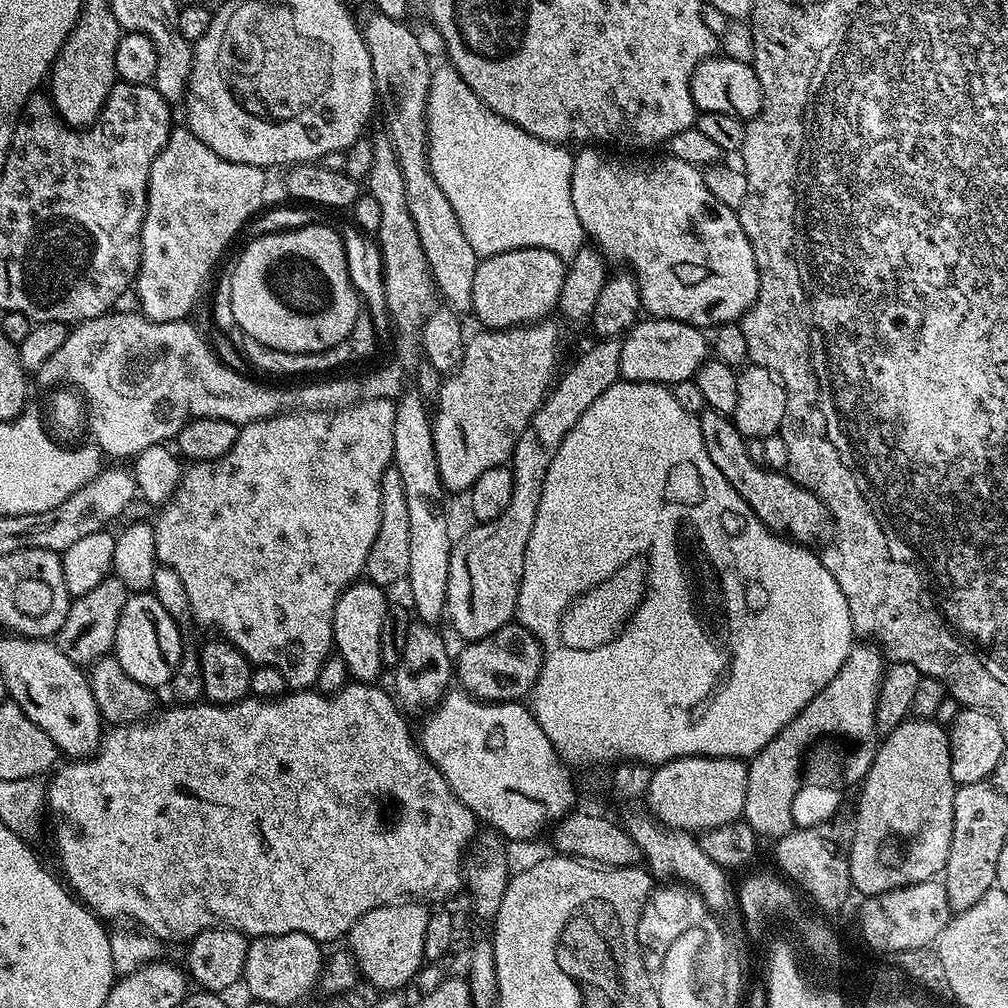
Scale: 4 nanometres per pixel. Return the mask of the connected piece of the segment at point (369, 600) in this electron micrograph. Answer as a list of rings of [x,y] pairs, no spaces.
[[[357,582],[348,586],[334,606],[332,643],[335,655],[340,656],[342,662],[346,662],[349,677],[362,684],[379,681],[380,672],[382,673],[384,668],[380,635],[382,618],[386,618],[386,610],[390,607],[390,600],[384,597],[384,592],[385,589],[381,585]]]

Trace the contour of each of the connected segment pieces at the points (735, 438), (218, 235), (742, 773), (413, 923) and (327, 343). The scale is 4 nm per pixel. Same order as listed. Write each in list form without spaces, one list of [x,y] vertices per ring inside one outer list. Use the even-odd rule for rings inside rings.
[[[705,407],[704,411],[699,413],[698,419],[702,430],[702,442],[706,442],[706,454],[710,454],[710,462],[714,462],[714,466],[718,466],[718,470],[722,470],[722,478],[726,478],[726,482],[730,482],[730,486],[734,486],[734,490],[738,490],[738,494],[744,499],[746,506],[750,506],[750,510],[754,515],[771,532],[805,546],[816,546],[816,543],[827,532],[829,535],[830,517],[828,507],[810,490],[806,490],[801,484],[793,482],[792,477],[783,471],[773,470],[767,466],[761,467],[757,461],[752,460],[748,453],[746,437],[736,429],[736,423],[732,421],[731,416],[724,416],[721,412]]]
[[[187,126],[173,127],[172,132],[168,135],[166,146],[160,151],[158,158],[154,158],[154,162],[150,166],[148,205],[144,211],[144,221],[142,222],[142,230],[140,231],[140,268],[136,271],[134,293],[136,292],[136,300],[140,303],[140,307],[138,307],[139,311],[146,319],[152,320],[154,323],[174,323],[192,316],[190,314],[192,307],[196,304],[196,295],[199,294],[200,287],[207,282],[208,275],[212,272],[212,263],[227,250],[228,243],[239,234],[240,227],[242,227],[244,223],[247,225],[249,221],[265,207],[264,176],[266,176],[266,172],[263,168],[255,168],[249,164],[230,162],[226,158],[214,154],[214,150],[210,150],[210,146],[203,144]]]
[[[683,756],[653,771],[646,793],[653,816],[670,828],[699,834],[741,819],[746,802],[748,766],[734,756]]]
[[[393,902],[381,908],[370,910],[356,920],[346,937],[359,975],[369,980],[381,993],[403,989],[403,984],[411,985],[416,973],[425,963],[422,941],[426,934],[426,922],[430,908],[424,902]]]
[[[324,222],[284,232],[257,235],[244,248],[236,269],[231,269],[233,302],[237,329],[245,332],[249,341],[274,346],[274,350],[287,352],[321,352],[338,346],[358,327],[356,319],[362,316],[362,301],[351,284],[347,273],[346,251],[335,227],[327,228]]]

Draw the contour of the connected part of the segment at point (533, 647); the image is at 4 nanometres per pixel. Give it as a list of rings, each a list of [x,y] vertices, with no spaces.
[[[518,622],[500,627],[484,639],[471,641],[456,658],[459,687],[485,703],[511,703],[523,699],[536,684],[543,664],[543,652],[536,636]]]

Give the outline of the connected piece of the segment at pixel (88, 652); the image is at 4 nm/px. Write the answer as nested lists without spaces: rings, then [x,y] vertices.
[[[108,576],[90,594],[75,597],[68,605],[66,622],[57,630],[54,637],[54,646],[70,658],[70,662],[81,666],[91,666],[102,656],[113,651],[118,630],[118,618],[126,606],[130,593],[116,576]]]

